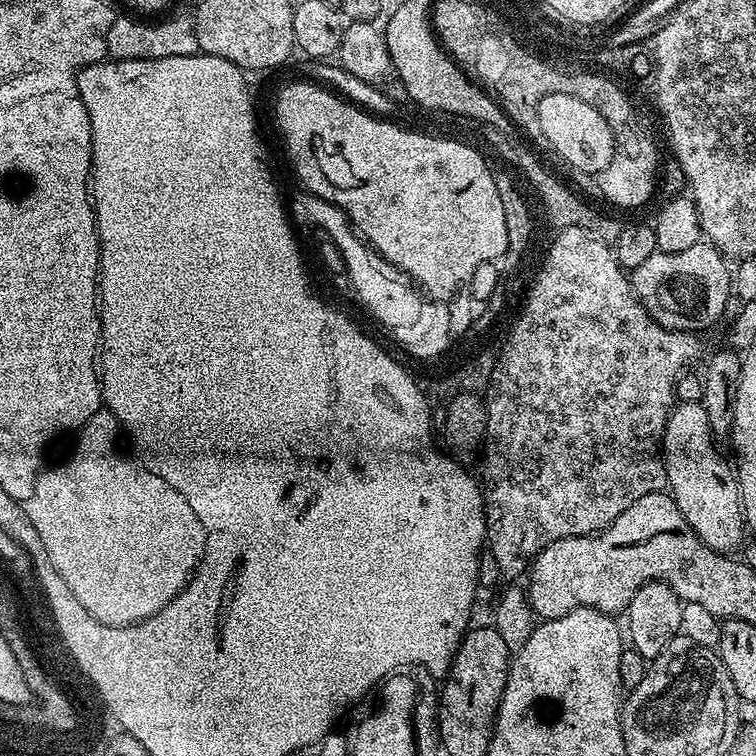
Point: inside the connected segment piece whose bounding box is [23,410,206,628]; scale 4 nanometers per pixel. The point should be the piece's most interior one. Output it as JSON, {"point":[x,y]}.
{"point":[135,542]}

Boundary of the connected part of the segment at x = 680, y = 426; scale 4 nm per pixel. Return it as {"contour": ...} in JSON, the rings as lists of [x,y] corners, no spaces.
{"contour":[[[677,403],[673,407],[664,431],[662,453],[668,479],[667,491],[678,510],[682,510],[682,518],[690,522],[694,534],[698,534],[698,538],[702,538],[710,550],[732,554],[746,537],[744,503],[735,471],[729,465],[728,468],[724,465],[716,444],[718,440],[712,435],[703,403]]]}

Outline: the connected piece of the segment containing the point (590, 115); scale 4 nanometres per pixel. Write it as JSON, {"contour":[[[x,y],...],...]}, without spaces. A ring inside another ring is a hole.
{"contour":[[[546,94],[539,103],[539,112],[542,134],[547,134],[550,143],[556,144],[557,150],[564,153],[567,160],[572,160],[577,173],[602,174],[606,166],[610,166],[616,155],[616,139],[606,118],[602,118],[594,106],[570,94]]]}

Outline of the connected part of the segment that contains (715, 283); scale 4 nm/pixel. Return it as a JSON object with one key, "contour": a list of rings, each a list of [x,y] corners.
{"contour":[[[701,242],[690,246],[687,250],[677,252],[657,251],[642,262],[642,266],[631,269],[630,279],[632,289],[636,291],[636,296],[652,317],[671,332],[691,332],[700,334],[703,328],[708,328],[711,324],[716,324],[720,320],[720,315],[728,308],[728,299],[734,296],[734,276],[730,271],[729,261],[717,250],[713,244]]]}

